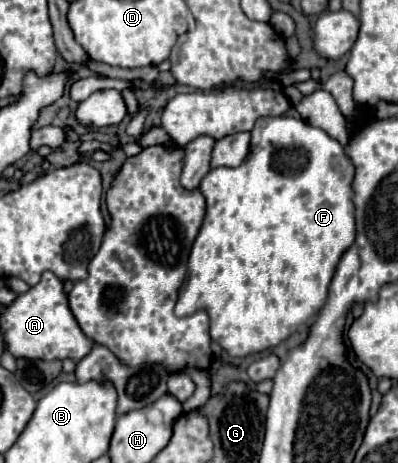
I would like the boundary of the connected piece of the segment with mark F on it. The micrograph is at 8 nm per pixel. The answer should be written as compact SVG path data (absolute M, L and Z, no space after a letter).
M291 115L259 117L251 131L249 157L235 169L227 169L227 167L211 169L199 185L201 193L207 199L207 213L205 213L203 225L199 229L199 235L191 247L191 253L189 253L187 277L185 277L185 285L179 289L175 313L179 317L183 317L183 315L191 315L195 311L207 311L209 319L211 319L211 339L217 341L231 357L247 357L253 353L273 349L281 341L285 341L293 331L297 331L299 325L309 323L319 313L323 303L327 301L327 291L329 291L331 279L337 271L339 259L355 241L355 217L353 217L355 209L353 209L353 189L351 189L353 173L355 173L355 167L353 167L351 159L347 157L347 153L343 151L343 147L335 139L331 139L323 129L313 127L313 125L305 123L303 119L295 119Z

